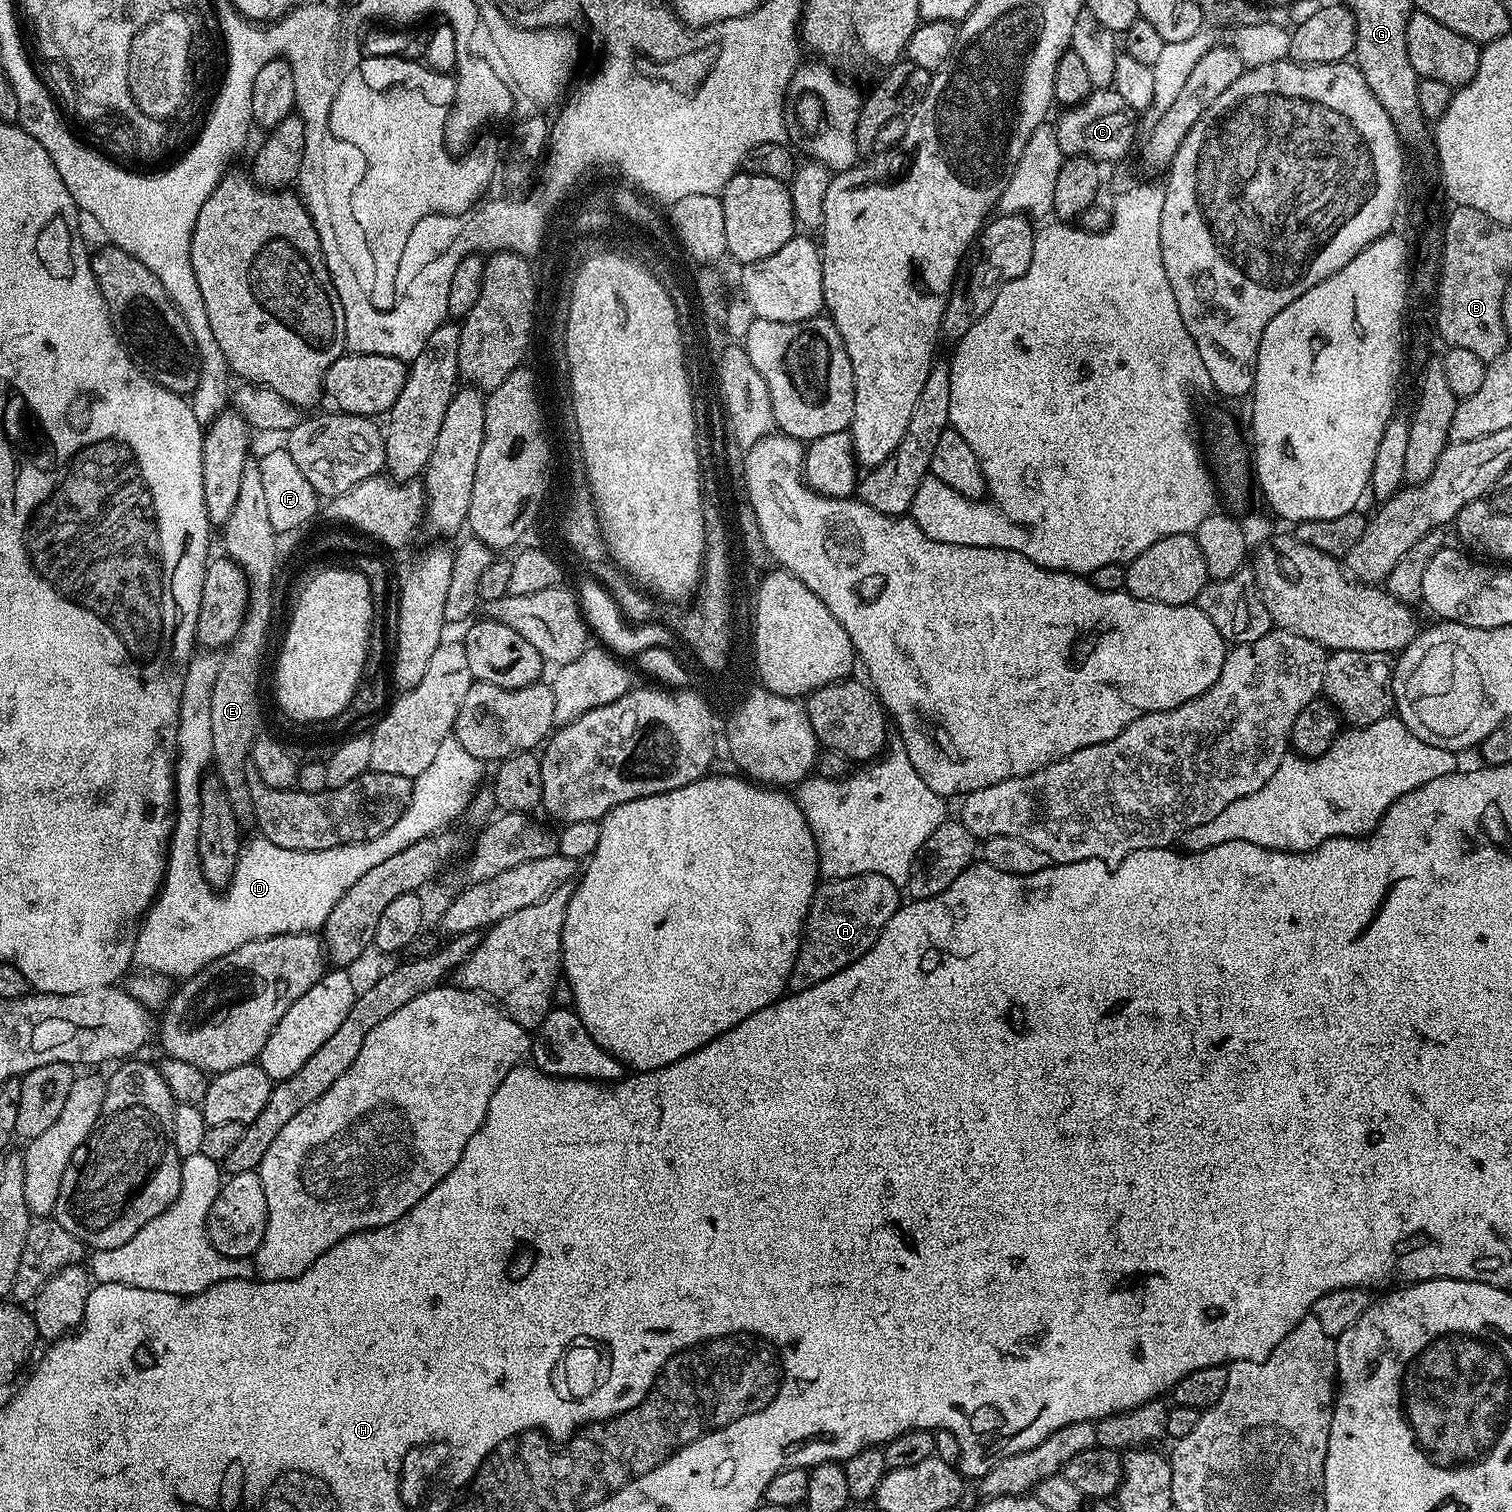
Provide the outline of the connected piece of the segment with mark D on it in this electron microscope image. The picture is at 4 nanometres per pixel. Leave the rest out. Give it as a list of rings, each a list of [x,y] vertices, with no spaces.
[[[193,655],[182,682],[174,768],[176,794],[172,836],[168,840],[168,865],[164,867],[160,890],[140,922],[132,951],[133,961],[141,964],[145,973],[166,976],[176,982],[198,975],[208,964],[238,950],[238,946],[246,946],[246,942],[295,932],[319,933],[326,918],[330,918],[330,910],[338,906],[338,898],[342,898],[342,894],[346,894],[362,874],[374,870],[374,866],[382,866],[386,858],[406,850],[406,846],[414,846],[414,842],[455,825],[452,823],[467,813],[468,803],[482,784],[482,761],[468,753],[455,735],[447,736],[442,746],[438,746],[434,762],[413,779],[410,806],[406,806],[402,818],[398,818],[386,834],[378,834],[378,838],[370,838],[364,844],[309,852],[286,850],[274,846],[274,842],[265,836],[253,835],[253,840],[241,847],[234,878],[221,894],[206,882],[198,856],[202,818],[200,787],[206,773],[213,767],[210,694],[214,694],[219,665],[219,655]]]

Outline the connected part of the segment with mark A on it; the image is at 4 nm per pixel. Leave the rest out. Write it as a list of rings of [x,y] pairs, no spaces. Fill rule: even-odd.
[[[858,874],[854,878],[824,880],[817,887],[808,907],[808,916],[804,919],[804,931],[800,937],[800,953],[797,954],[792,967],[788,988],[792,992],[801,992],[810,986],[818,986],[818,982],[838,974],[858,960],[862,954],[866,954],[866,950],[870,950],[870,946],[886,926],[886,922],[890,922],[896,909],[901,907],[902,899],[900,900],[896,892],[899,892],[898,886],[882,874]]]

